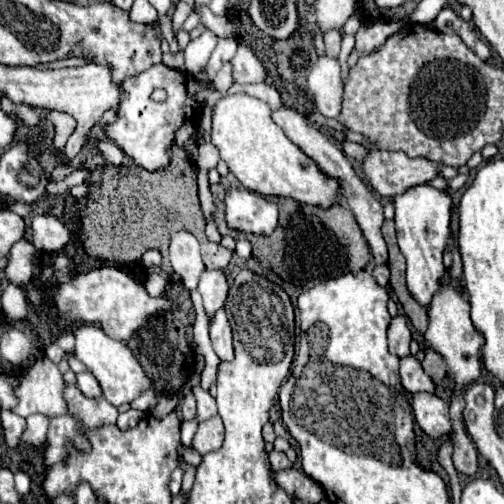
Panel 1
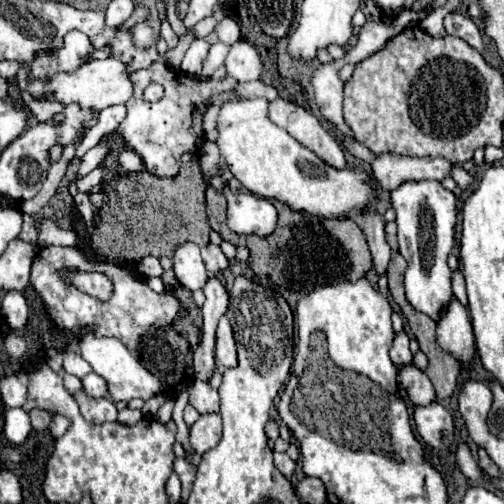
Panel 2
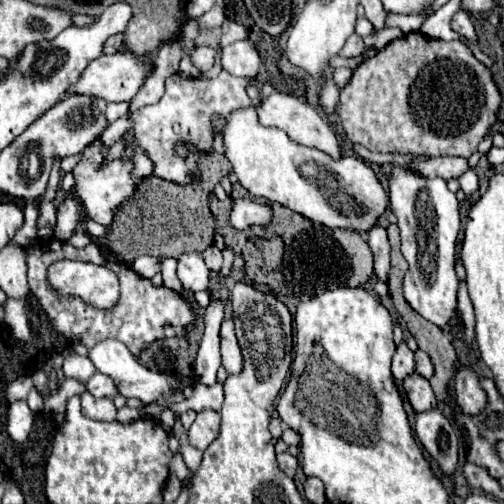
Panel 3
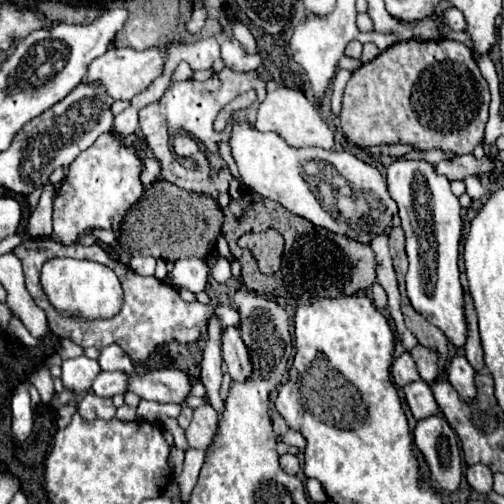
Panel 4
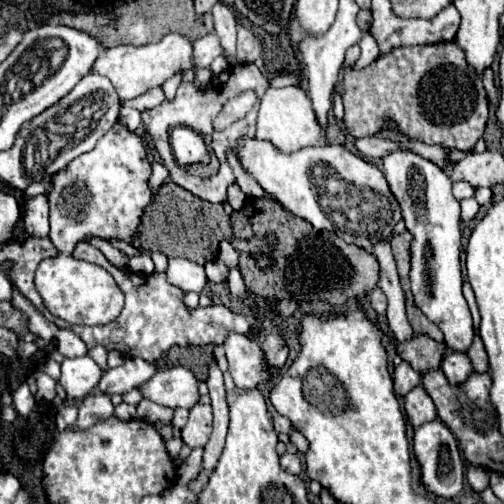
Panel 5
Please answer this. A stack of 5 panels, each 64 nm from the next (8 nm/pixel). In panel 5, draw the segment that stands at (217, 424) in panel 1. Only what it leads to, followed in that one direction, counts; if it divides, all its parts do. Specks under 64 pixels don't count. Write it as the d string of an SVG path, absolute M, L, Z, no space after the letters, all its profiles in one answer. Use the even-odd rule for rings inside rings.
M196 404L190 410L188 424L182 428L182 440L190 448L204 446L212 432L212 406L210 404Z

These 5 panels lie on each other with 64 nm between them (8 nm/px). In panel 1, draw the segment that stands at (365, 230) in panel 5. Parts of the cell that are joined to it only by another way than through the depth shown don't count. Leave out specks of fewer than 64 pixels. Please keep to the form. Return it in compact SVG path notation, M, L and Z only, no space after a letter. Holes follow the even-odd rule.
M226 94L212 112L212 144L230 172L252 192L262 196L290 196L300 204L314 204L328 208L340 202L340 182L324 176L318 166L292 144L282 128L274 124L272 110L266 102L244 94Z

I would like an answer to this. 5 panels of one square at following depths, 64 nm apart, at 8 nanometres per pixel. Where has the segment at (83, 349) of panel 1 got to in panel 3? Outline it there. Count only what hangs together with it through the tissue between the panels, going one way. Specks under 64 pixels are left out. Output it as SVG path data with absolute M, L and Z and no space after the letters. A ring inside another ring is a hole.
M102 340L100 344L94 344L88 350L88 358L92 360L92 364L96 366L98 372L102 372L102 374L106 374L114 380L118 394L124 396L124 398L138 398L144 404L148 404L148 402L154 402L160 396L172 394L172 390L176 390L176 386L178 386L178 380L174 376L152 372L146 366L142 366L136 360L136 356L120 340Z

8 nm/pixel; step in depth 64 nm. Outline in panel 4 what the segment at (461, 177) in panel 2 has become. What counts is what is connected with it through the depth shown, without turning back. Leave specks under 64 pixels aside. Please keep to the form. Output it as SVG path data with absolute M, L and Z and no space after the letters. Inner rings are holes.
M468 176L466 180L464 180L464 184L466 184L466 194L470 196L470 198L480 198L480 196L484 196L484 186L480 184L480 180L476 178L476 176Z

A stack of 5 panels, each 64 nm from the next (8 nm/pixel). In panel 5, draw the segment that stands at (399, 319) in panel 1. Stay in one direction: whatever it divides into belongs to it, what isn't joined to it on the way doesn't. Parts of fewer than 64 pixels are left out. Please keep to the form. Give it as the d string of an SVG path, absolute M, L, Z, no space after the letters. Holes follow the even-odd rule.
M400 362L396 368L394 368L394 392L404 396L406 392L410 392L414 386L420 384L422 380L422 374L418 374L416 370L412 370L412 366L408 362Z

